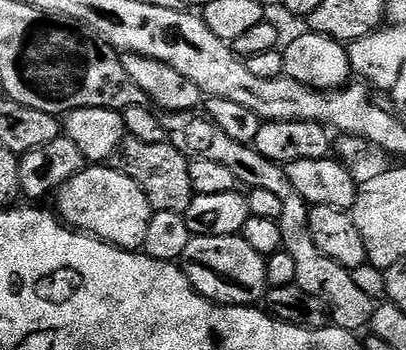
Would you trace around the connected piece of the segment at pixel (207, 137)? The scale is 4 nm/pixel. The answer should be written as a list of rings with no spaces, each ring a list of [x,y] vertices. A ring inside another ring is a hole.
[[[185,110],[180,113],[168,112],[162,118],[163,126],[167,132],[167,141],[177,147],[189,159],[200,157],[201,159],[210,159],[213,163],[225,163],[237,175],[241,175],[241,181],[247,184],[251,189],[264,189],[273,191],[277,199],[281,199],[281,215],[278,222],[283,236],[282,252],[293,255],[297,266],[297,279],[295,284],[309,291],[309,295],[317,295],[321,303],[325,303],[328,313],[331,314],[332,322],[338,328],[348,331],[366,330],[371,323],[371,317],[375,314],[377,308],[376,302],[372,301],[365,291],[353,283],[353,275],[350,269],[341,267],[341,263],[333,263],[329,255],[325,255],[317,248],[317,243],[313,243],[313,235],[309,231],[309,219],[307,214],[309,206],[305,198],[297,195],[297,187],[289,183],[289,175],[286,168],[280,165],[278,161],[265,159],[255,150],[254,145],[237,143],[213,123],[213,119],[208,117],[206,112]]]

